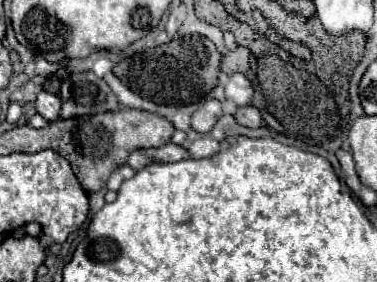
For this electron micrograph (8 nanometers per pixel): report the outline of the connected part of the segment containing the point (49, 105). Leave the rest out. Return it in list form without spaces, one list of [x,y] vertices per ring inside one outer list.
[[[42,90],[42,92],[36,96],[34,106],[36,106],[36,112],[42,114],[42,116],[44,116],[46,120],[50,120],[50,122],[54,122],[54,120],[58,118],[60,100],[58,100],[58,96],[54,96],[54,94]]]

